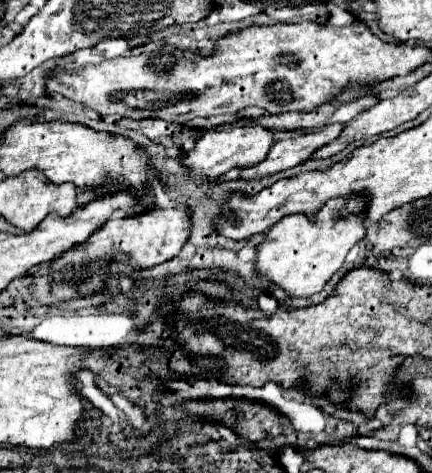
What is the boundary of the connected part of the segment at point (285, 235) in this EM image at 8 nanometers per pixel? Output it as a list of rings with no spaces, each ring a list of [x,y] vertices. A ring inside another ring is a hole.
[[[352,195],[352,197],[338,197],[332,199],[324,205],[324,209],[320,209],[318,217],[304,217],[304,215],[288,215],[284,219],[280,219],[266,235],[266,239],[258,245],[258,273],[266,275],[268,279],[272,279],[278,287],[282,287],[290,297],[308,297],[314,293],[320,293],[322,287],[330,281],[330,277],[342,267],[348,251],[366,235],[366,197],[364,195]]]

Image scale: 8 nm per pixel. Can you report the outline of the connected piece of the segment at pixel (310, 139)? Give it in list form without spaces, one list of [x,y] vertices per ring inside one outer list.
[[[344,123],[326,125],[322,129],[314,129],[310,133],[304,133],[300,137],[284,139],[272,145],[268,157],[260,165],[252,165],[246,169],[240,169],[242,179],[262,179],[268,175],[274,175],[278,171],[286,171],[296,167],[298,163],[304,163],[312,157],[312,153],[324,145],[328,145],[332,139],[336,139],[344,129]]]

